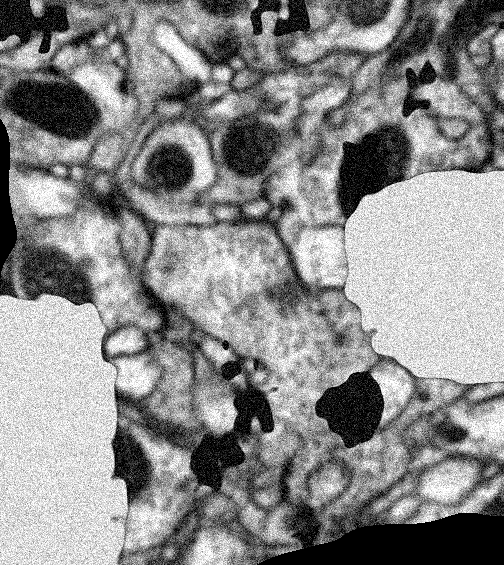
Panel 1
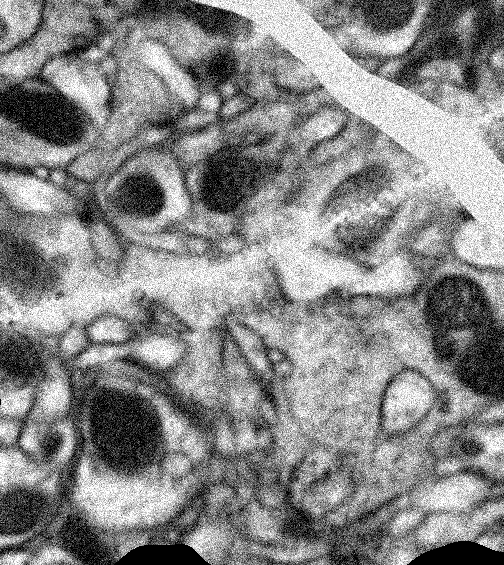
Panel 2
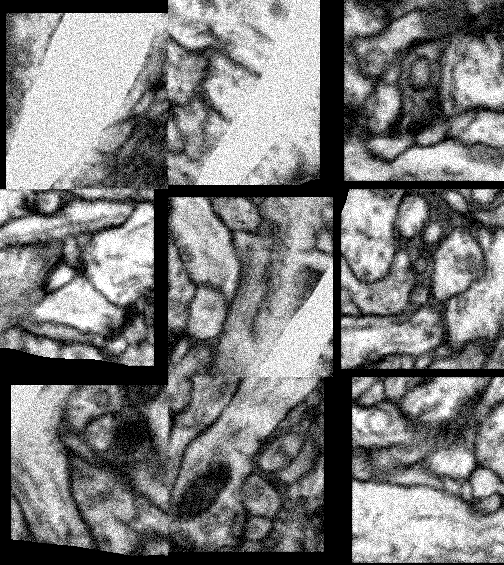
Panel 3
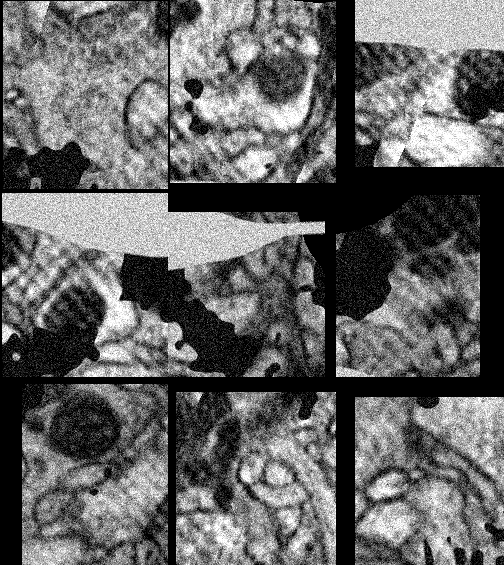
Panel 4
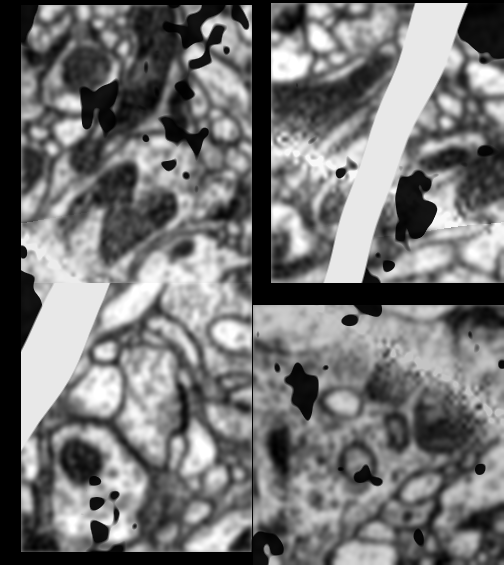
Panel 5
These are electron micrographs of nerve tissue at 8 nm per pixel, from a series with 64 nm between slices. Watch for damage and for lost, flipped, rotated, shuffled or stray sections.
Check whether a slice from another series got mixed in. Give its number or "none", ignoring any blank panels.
3

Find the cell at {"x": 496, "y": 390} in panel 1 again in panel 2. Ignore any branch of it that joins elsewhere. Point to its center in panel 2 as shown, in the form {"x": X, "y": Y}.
{"x": 503, "y": 411}

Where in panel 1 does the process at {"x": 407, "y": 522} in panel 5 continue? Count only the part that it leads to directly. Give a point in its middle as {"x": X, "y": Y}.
{"x": 416, "y": 435}

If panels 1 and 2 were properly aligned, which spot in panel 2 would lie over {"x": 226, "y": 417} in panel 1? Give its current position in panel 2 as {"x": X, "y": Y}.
{"x": 247, "y": 403}

